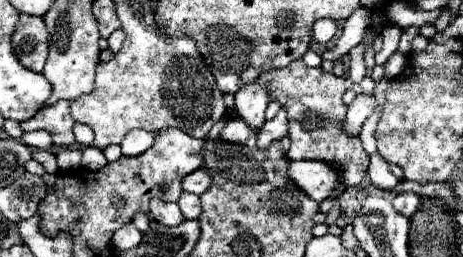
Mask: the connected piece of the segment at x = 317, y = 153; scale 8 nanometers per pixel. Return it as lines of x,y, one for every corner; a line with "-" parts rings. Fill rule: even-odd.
300,58
286,68
274,68
262,72
258,80
268,86
270,98
278,100
280,106
288,110
290,142
292,142
288,158
334,162
338,168
344,170
344,180
348,186
360,184
360,180
366,176
370,156
362,148
360,136
350,136
342,130
348,110
348,106
342,102
344,78
334,76
332,72
324,72
322,68
310,68

